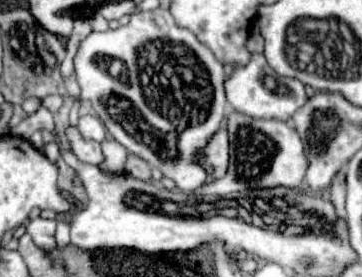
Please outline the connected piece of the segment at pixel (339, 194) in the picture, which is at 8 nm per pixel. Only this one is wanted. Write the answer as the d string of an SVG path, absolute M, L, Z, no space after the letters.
M338 173L334 179L334 185L332 185L332 203L336 205L336 213L340 217L346 217L344 199L346 199L346 183L344 183L344 175Z

